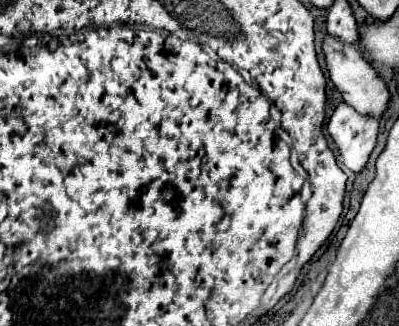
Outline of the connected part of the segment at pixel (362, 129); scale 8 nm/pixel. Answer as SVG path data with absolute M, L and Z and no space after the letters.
M340 102L328 120L328 132L340 150L344 166L360 172L376 146L378 120L372 114L360 114L350 104Z

